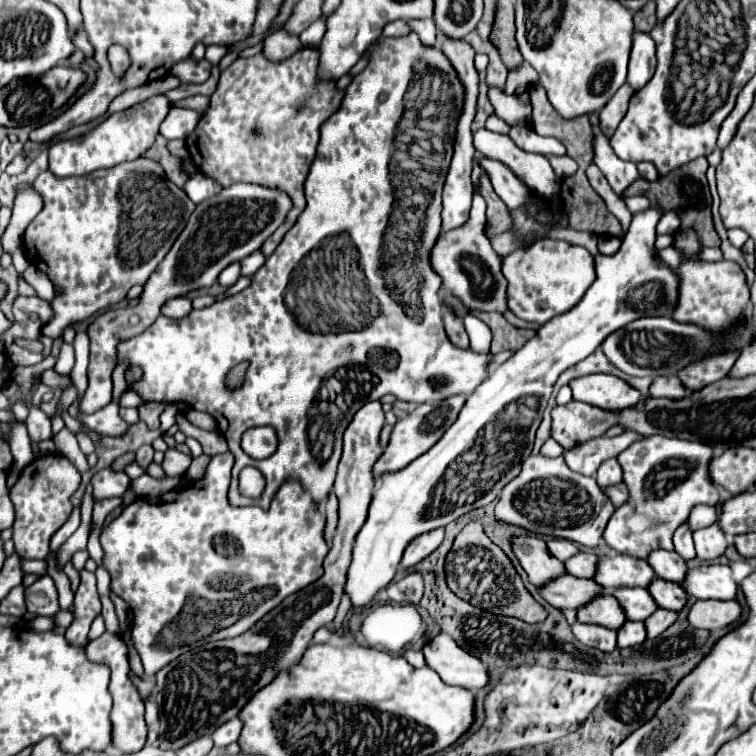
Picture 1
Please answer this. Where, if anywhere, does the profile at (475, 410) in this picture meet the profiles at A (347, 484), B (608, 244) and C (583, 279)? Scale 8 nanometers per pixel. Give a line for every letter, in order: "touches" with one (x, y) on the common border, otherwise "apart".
A: touches (356, 536)
B: touches (615, 252)
C: touches (580, 299)

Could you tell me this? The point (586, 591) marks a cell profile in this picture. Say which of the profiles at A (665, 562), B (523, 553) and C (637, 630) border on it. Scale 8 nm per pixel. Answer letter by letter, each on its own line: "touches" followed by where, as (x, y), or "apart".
A: apart
B: touches (551, 580)
C: apart

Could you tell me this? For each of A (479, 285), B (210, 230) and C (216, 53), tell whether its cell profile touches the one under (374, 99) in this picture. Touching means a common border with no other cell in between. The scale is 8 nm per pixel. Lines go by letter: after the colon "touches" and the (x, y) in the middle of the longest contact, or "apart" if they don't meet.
A: touches (432, 265)
B: touches (132, 337)
C: apart

